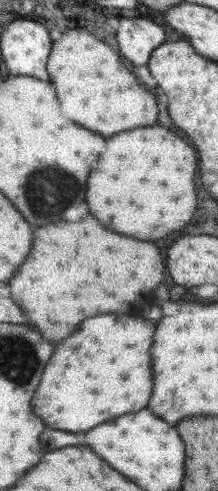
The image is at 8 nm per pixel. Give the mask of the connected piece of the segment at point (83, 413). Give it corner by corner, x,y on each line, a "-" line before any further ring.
105,314
83,320
77,332
73,332
67,340
63,340
51,354
33,396
33,412
51,428
77,434
77,432
87,432
111,418
145,408
153,386
151,358
149,358
153,332
155,332
155,324
123,314

